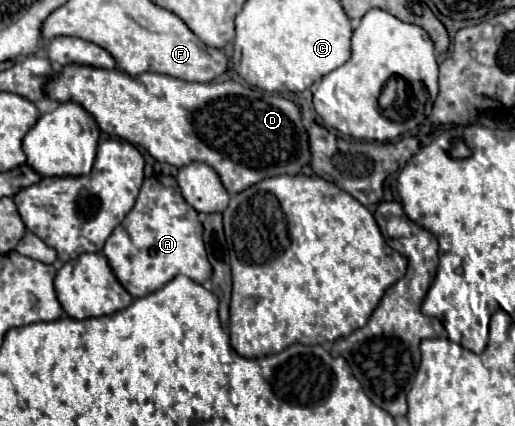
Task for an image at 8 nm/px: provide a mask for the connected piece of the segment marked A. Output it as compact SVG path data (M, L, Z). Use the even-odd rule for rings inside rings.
M173 176L145 178L133 210L107 238L103 256L121 286L135 298L163 288L175 276L187 276L203 284L213 272L201 238L201 222L197 212L181 196Z

